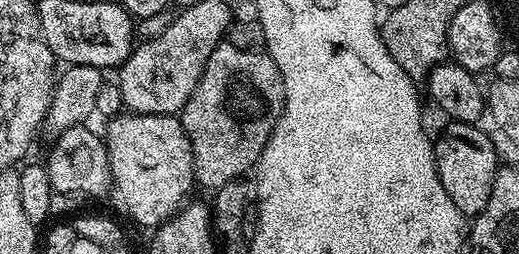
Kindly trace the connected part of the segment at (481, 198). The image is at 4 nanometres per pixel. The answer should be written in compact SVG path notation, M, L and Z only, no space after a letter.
M474 124L446 125L443 137L434 141L435 169L441 178L441 186L445 186L445 194L449 194L453 206L461 210L461 214L474 218L482 214L491 201L495 174L501 167L499 156L495 153L495 144L482 132L482 127Z

